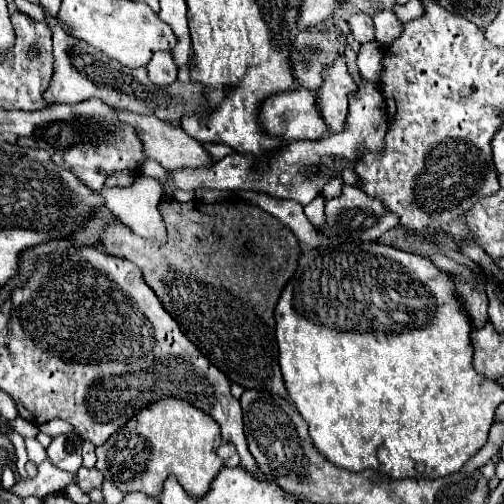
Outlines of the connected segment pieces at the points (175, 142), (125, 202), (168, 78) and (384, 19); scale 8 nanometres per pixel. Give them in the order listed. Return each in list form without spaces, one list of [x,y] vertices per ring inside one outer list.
[[[116,109],[116,111],[118,111],[118,119],[122,123],[128,123],[136,129],[138,139],[142,141],[142,147],[144,147],[144,155],[148,159],[158,161],[164,169],[178,171],[178,169],[186,169],[186,167],[212,165],[212,161],[210,161],[208,153],[202,149],[202,145],[198,141],[194,141],[192,137],[188,137],[180,125],[172,127],[172,123],[164,123],[162,119],[152,119],[152,115],[132,115],[132,111],[120,111],[120,109]]]
[[[140,175],[134,183],[134,191],[130,191],[130,187],[114,187],[114,189],[102,189],[100,193],[94,191],[96,195],[104,197],[104,205],[106,209],[110,209],[124,225],[128,225],[136,235],[140,237],[146,237],[146,239],[156,239],[160,243],[164,243],[164,235],[166,235],[166,229],[164,229],[164,221],[162,221],[162,215],[158,211],[158,203],[162,199],[162,183],[158,179],[152,179],[152,177],[144,177]]]
[[[158,51],[150,59],[146,69],[148,69],[150,83],[154,83],[154,85],[172,85],[176,81],[178,69],[174,65],[174,59],[172,59],[170,51]]]
[[[376,7],[372,19],[375,27],[375,39],[381,45],[388,45],[400,36],[403,23],[394,17],[392,11]]]

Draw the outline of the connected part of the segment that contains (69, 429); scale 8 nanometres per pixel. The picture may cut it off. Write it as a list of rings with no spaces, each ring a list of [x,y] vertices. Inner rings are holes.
[[[55,419],[45,423],[44,425],[41,425],[39,427],[39,431],[51,437],[56,437],[60,434],[76,432],[70,424],[60,419]]]

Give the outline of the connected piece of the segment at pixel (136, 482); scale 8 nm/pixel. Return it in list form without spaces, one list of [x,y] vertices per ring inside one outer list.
[[[176,397],[160,399],[144,407],[144,411],[120,427],[112,439],[96,447],[96,469],[122,493],[142,491],[150,497],[158,497],[164,479],[174,475],[188,495],[202,497],[214,475],[224,467],[216,455],[220,441],[220,427],[210,415]]]

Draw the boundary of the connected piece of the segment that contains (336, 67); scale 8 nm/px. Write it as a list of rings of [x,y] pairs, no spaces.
[[[340,55],[328,71],[324,71],[324,83],[316,91],[316,109],[328,125],[328,131],[342,131],[348,113],[348,93],[356,89],[354,79],[346,69],[346,61]]]

